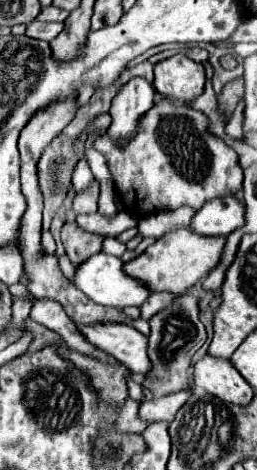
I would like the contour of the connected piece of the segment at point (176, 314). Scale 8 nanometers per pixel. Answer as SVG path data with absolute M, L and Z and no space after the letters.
M195 284L187 292L183 292L179 298L175 298L175 302L167 310L161 310L159 314L155 314L149 320L151 334L149 334L147 354L149 354L149 360L153 364L153 370L151 370L149 378L143 380L143 384L147 388L151 388L151 392L155 396L171 394L171 392L177 392L177 390L191 386L191 380L187 378L189 362L191 362L193 354L207 340L205 326L199 320L199 296L201 296L201 288L199 288L199 284Z

